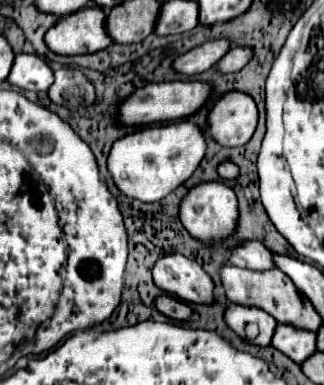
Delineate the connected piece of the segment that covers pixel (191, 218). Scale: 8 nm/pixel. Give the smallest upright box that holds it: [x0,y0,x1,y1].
[179,182,237,242]

